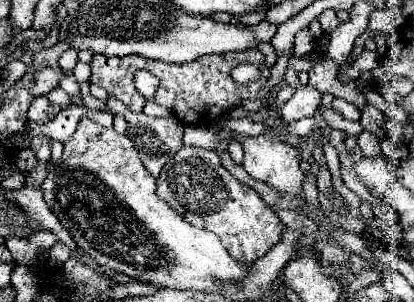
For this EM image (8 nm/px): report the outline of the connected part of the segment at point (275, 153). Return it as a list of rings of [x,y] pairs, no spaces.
[[[258,135],[258,137],[244,137],[242,139],[244,149],[244,171],[254,177],[256,181],[268,183],[270,187],[278,189],[280,193],[292,193],[296,197],[302,197],[304,179],[306,175],[300,169],[300,151],[290,147],[288,143],[272,137],[272,135]]]

